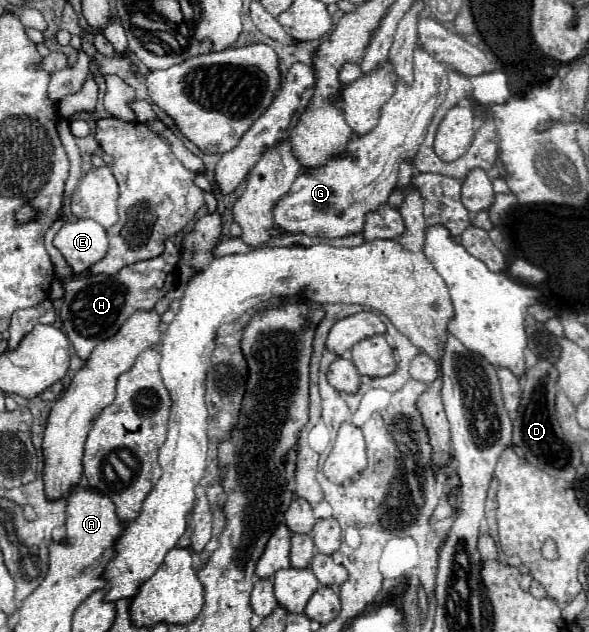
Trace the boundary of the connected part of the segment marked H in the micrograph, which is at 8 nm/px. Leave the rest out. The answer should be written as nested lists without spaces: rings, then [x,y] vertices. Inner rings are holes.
[[[61,211],[59,219],[45,233],[45,249],[47,249],[47,253],[49,253],[49,257],[55,265],[55,275],[65,283],[63,305],[61,305],[61,311],[59,311],[61,321],[63,321],[63,329],[69,337],[69,341],[73,343],[77,355],[85,361],[91,355],[91,351],[97,347],[97,345],[91,345],[93,339],[103,341],[103,339],[113,337],[135,311],[153,309],[155,303],[173,287],[179,251],[173,245],[173,241],[167,239],[167,247],[159,257],[127,265],[117,275],[75,277],[73,271],[69,269],[69,265],[65,263],[63,255],[53,247],[53,237],[63,227],[63,223],[65,221],[63,221],[63,211]]]

